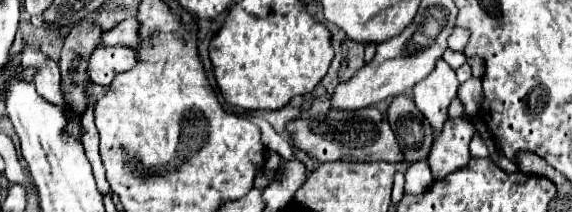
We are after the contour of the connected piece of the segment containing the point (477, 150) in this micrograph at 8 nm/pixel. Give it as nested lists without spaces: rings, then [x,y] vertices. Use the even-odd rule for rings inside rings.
[[[476,131],[476,135],[470,141],[470,155],[472,157],[488,157],[488,149],[486,149],[486,145],[482,141],[482,135],[478,131]]]

